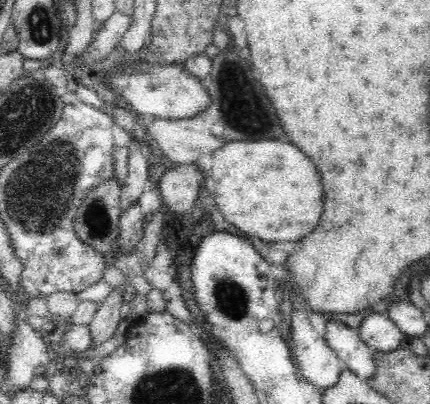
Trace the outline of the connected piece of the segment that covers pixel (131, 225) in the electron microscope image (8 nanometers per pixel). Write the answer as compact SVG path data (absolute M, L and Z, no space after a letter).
M134 203L120 213L119 217L119 236L115 241L115 249L119 253L128 253L135 251L137 243L144 235L143 215L140 210L140 204Z

